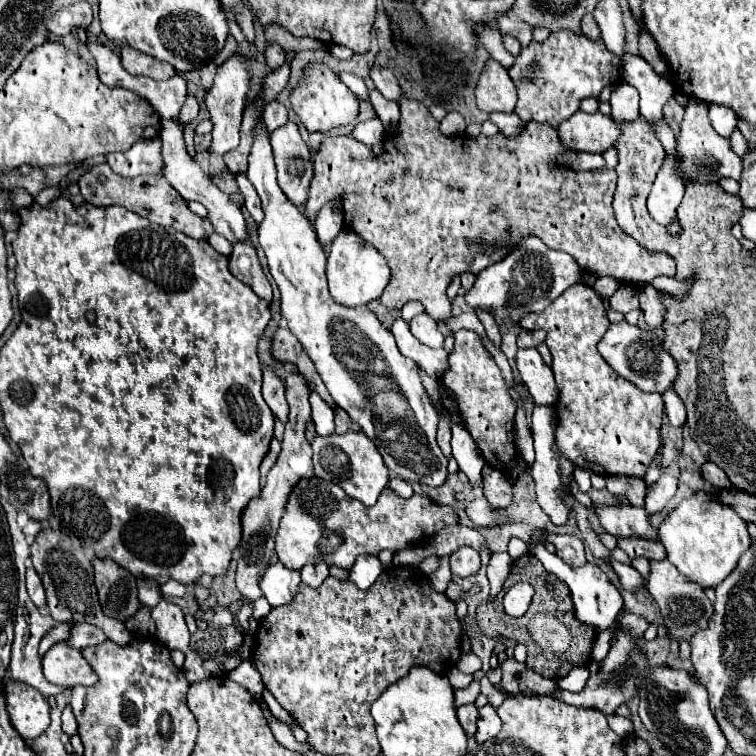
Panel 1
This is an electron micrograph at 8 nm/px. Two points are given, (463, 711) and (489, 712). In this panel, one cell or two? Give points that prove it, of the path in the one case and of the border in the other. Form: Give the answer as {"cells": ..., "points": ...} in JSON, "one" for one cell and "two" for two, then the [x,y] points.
{"cells":"two","points":[[473,738],[475,732],[477,731],[476,723],[479,719],[479,710]]}

